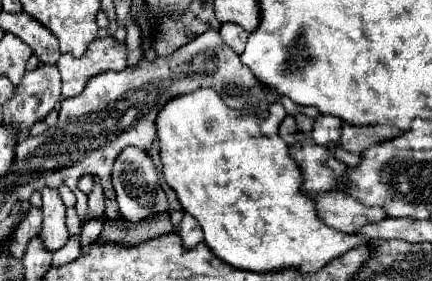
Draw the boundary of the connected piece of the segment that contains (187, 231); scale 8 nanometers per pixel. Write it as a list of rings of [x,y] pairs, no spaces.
[[[188,213],[184,215],[182,223],[178,225],[178,233],[182,235],[182,243],[184,243],[184,247],[194,247],[194,245],[198,245],[200,241],[204,241],[202,227],[200,227],[198,221],[196,221],[194,217],[190,217]]]

